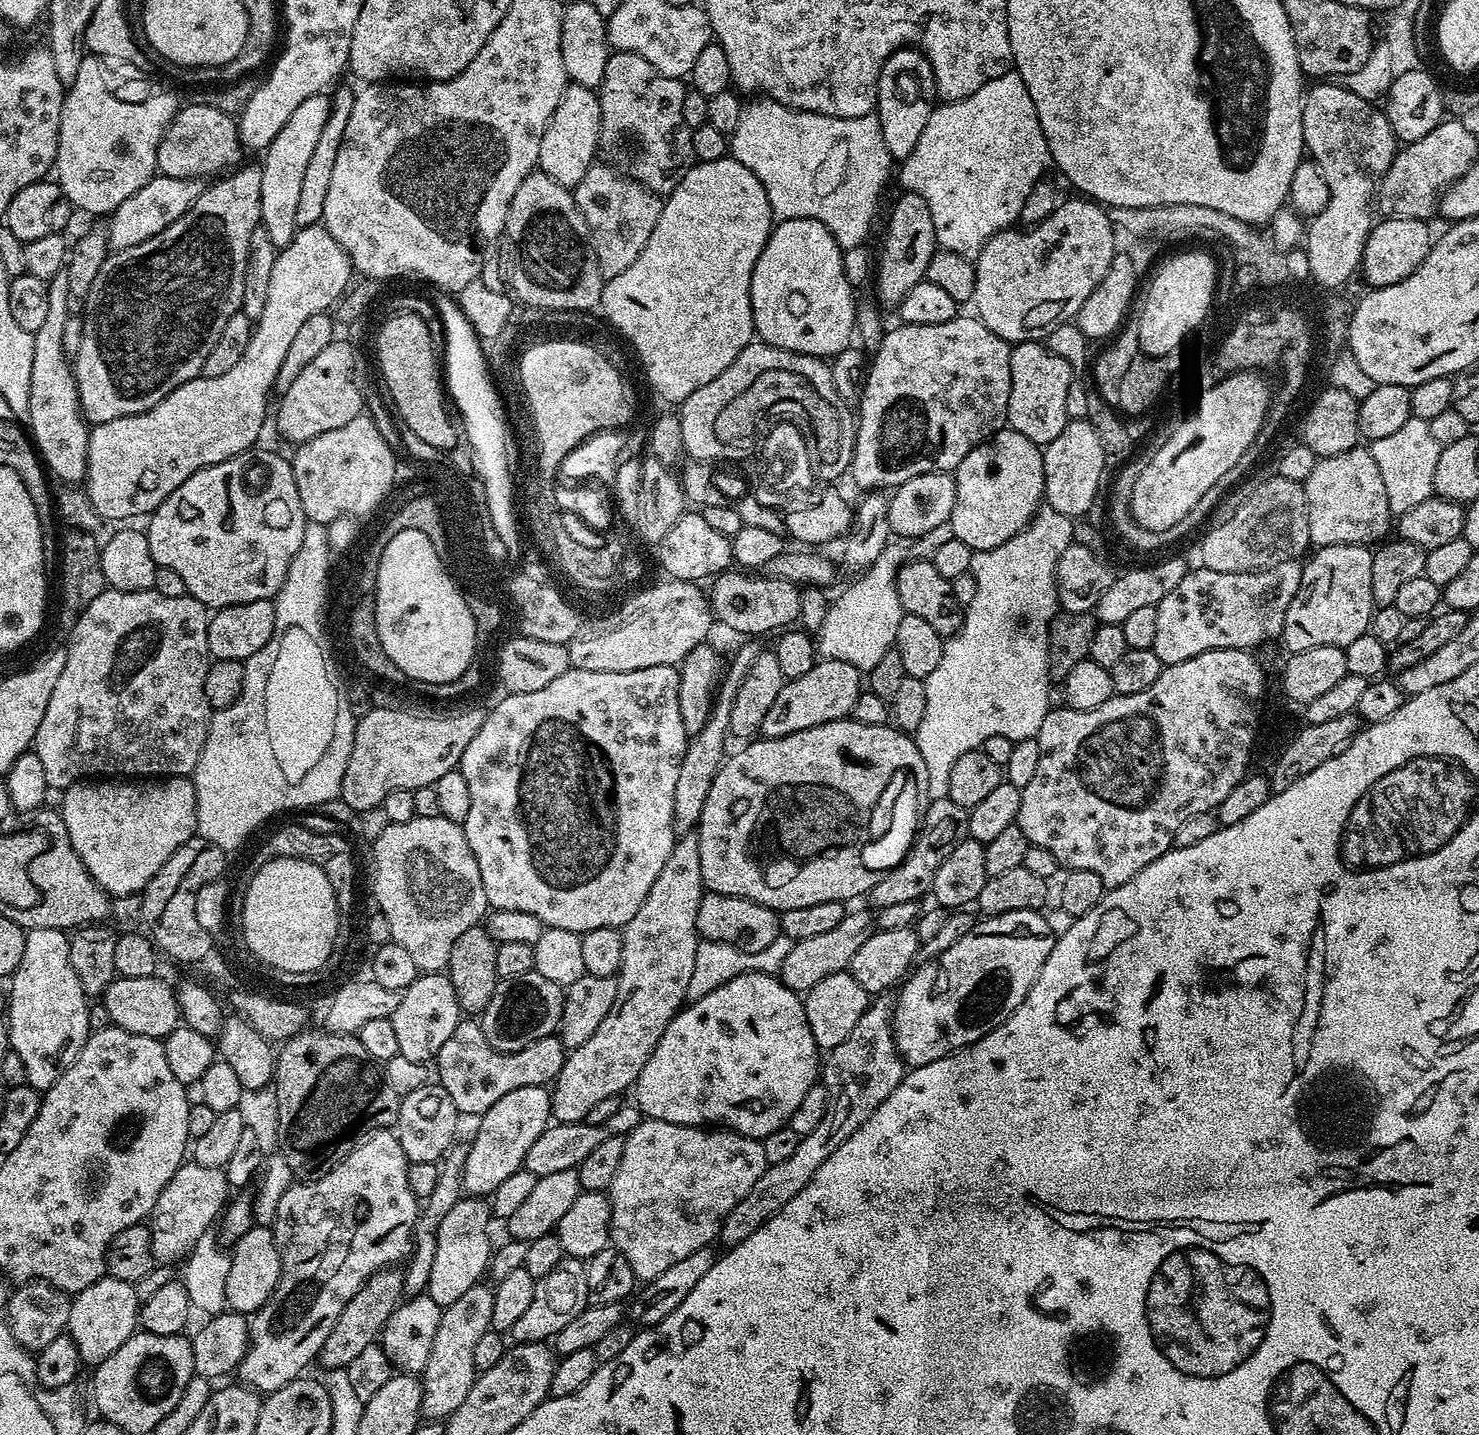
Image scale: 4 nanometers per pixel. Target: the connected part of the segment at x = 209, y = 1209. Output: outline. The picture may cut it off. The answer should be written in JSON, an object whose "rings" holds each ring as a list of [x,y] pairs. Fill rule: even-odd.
{"rings":[[[185,1162],[166,1182],[166,1190],[158,1194],[150,1217],[152,1230],[152,1253],[157,1265],[172,1266],[175,1260],[187,1257],[197,1247],[196,1243],[208,1232],[208,1227],[217,1223],[230,1199],[228,1180],[219,1168],[202,1166],[195,1162]]]}

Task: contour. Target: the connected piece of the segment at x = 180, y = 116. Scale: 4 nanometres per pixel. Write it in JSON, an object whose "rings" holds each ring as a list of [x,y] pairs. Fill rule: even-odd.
{"rings":[[[189,102],[185,108],[183,105],[177,111],[176,116],[164,129],[164,136],[160,140],[156,155],[156,166],[159,175],[170,178],[216,178],[235,169],[241,163],[240,152],[242,153],[240,130],[237,121],[231,115],[215,109],[212,105]]]}

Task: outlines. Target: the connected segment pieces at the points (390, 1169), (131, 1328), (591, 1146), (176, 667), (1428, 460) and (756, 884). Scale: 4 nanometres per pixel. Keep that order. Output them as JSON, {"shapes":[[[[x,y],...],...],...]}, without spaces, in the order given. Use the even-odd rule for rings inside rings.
{"shapes":[[[[377,1130],[361,1140],[330,1174],[317,1180],[294,1182],[282,1194],[274,1221],[276,1244],[280,1247],[280,1281],[267,1304],[251,1317],[248,1352],[238,1369],[239,1379],[245,1385],[267,1394],[297,1379],[303,1373],[300,1371],[319,1357],[326,1338],[334,1330],[334,1322],[338,1322],[338,1314],[346,1310],[346,1302],[376,1272],[399,1265],[411,1256],[421,1205],[410,1190],[408,1166],[395,1131]]],[[[105,1274],[94,1286],[75,1293],[69,1306],[67,1335],[74,1338],[78,1354],[85,1365],[101,1364],[122,1342],[126,1342],[137,1331],[140,1319],[140,1303],[134,1294],[134,1284],[127,1284],[118,1278]]],[[[634,1102],[621,1103],[618,1110],[606,1122],[601,1124],[590,1124],[587,1120],[579,1120],[573,1124],[561,1124],[559,1122],[549,1123],[542,1134],[538,1134],[538,1139],[534,1141],[534,1146],[526,1150],[524,1168],[530,1170],[538,1178],[546,1174],[558,1174],[561,1170],[579,1169],[580,1163],[586,1159],[601,1142],[606,1142],[606,1138],[611,1136],[626,1137],[629,1132],[644,1121],[645,1115],[639,1106]]],[[[105,587],[102,594],[98,594],[98,598],[94,598],[94,602],[90,602],[90,606],[86,606],[86,610],[76,617],[71,625],[72,633],[68,636],[68,644],[66,643],[66,666],[62,666],[62,674],[58,678],[57,684],[54,685],[54,694],[50,694],[50,706],[46,706],[46,714],[42,714],[42,726],[38,726],[38,734],[34,751],[38,754],[39,760],[42,761],[42,771],[46,774],[46,782],[49,789],[63,790],[70,787],[71,784],[79,784],[85,778],[167,778],[170,776],[187,776],[191,777],[195,773],[198,766],[198,758],[202,754],[202,746],[208,737],[208,727],[212,721],[213,709],[208,707],[206,702],[206,674],[210,657],[208,655],[208,647],[206,646],[206,630],[208,629],[208,618],[210,609],[208,605],[198,602],[190,595],[179,596],[178,598],[166,598],[166,594],[158,594],[154,590],[147,592],[127,592],[126,590],[118,590],[117,588]]],[[[1415,418],[1405,422],[1394,434],[1371,441],[1370,451],[1374,462],[1378,462],[1378,471],[1382,473],[1386,498],[1390,502],[1393,515],[1399,516],[1406,510],[1414,510],[1418,502],[1426,502],[1433,496],[1434,470],[1438,467],[1441,447],[1430,432],[1428,421]]],[[[851,718],[831,720],[822,726],[810,726],[810,730],[798,730],[794,734],[786,734],[778,738],[753,739],[745,743],[741,752],[727,757],[721,764],[714,782],[710,786],[710,794],[706,794],[706,806],[702,806],[702,818],[698,822],[700,837],[700,853],[702,854],[702,878],[704,887],[709,892],[744,896],[747,900],[758,902],[767,908],[776,909],[777,913],[794,910],[797,906],[815,906],[818,902],[834,902],[843,900],[851,902],[855,896],[867,897],[868,891],[886,875],[882,870],[874,870],[864,862],[864,852],[868,846],[882,842],[892,826],[896,802],[908,782],[923,782],[927,780],[926,762],[922,762],[922,754],[918,750],[915,739],[909,733],[900,731],[891,723],[878,726],[866,726],[866,722],[858,722]],[[896,768],[910,768],[916,776],[890,776]]]]}

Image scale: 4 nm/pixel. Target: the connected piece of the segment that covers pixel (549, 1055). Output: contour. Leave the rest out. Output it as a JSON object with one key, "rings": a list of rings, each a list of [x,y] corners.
{"rings":[[[472,1018],[461,1019],[460,1025],[446,1038],[442,1050],[438,1050],[434,1061],[434,1072],[438,1075],[438,1083],[444,1087],[446,1094],[454,1098],[457,1113],[473,1118],[484,1115],[498,1098],[510,1094],[510,1090],[518,1090],[522,1086],[551,1085],[557,1074],[562,1070],[566,1059],[566,1049],[559,1035],[553,1034],[546,1038],[538,1038],[530,1046],[517,1052],[499,1052],[486,1042],[484,1031],[479,1023]]]}

